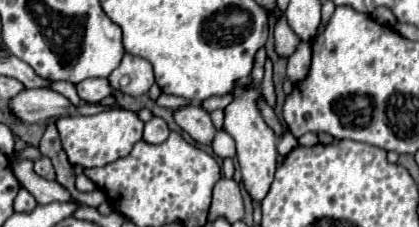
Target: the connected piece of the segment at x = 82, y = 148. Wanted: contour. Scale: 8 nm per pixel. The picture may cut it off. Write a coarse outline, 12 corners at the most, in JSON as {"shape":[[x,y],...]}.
{"shape":[[133,111],[59,117],[63,151],[79,169],[129,155],[143,135]]}

